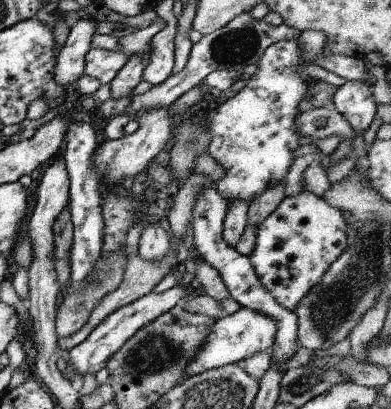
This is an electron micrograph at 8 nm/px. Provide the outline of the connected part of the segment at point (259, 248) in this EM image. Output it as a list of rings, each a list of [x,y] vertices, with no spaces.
[[[309,191],[284,196],[276,208],[257,224],[254,247],[249,258],[258,282],[286,310],[293,311],[325,270],[347,248],[348,224],[338,208]]]

